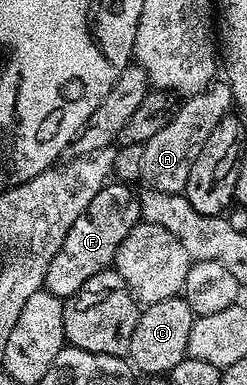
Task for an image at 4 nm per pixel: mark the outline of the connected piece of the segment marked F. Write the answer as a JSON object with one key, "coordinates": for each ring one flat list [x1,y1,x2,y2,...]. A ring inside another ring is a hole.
{"coordinates":[[109,182,99,190,99,194,95,194,95,198,91,198,91,202,87,202,87,210,75,218,75,226,67,230,67,238,59,254,55,254,55,258,51,258,51,266,47,266,44,291,62,298,74,296,87,278,112,265,123,238,127,238,127,234,131,234,133,227,141,220,138,193,133,193,129,188,132,187,125,182]]}

